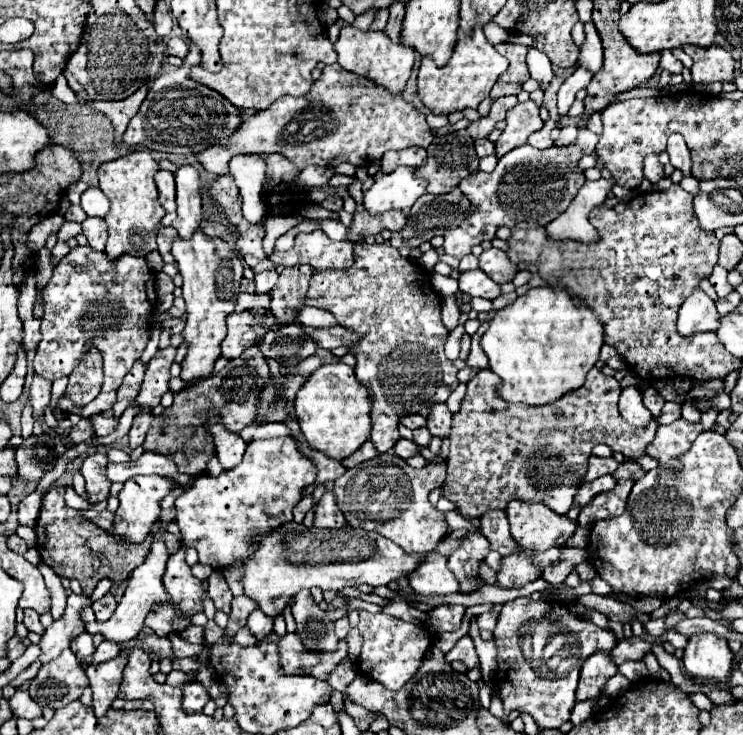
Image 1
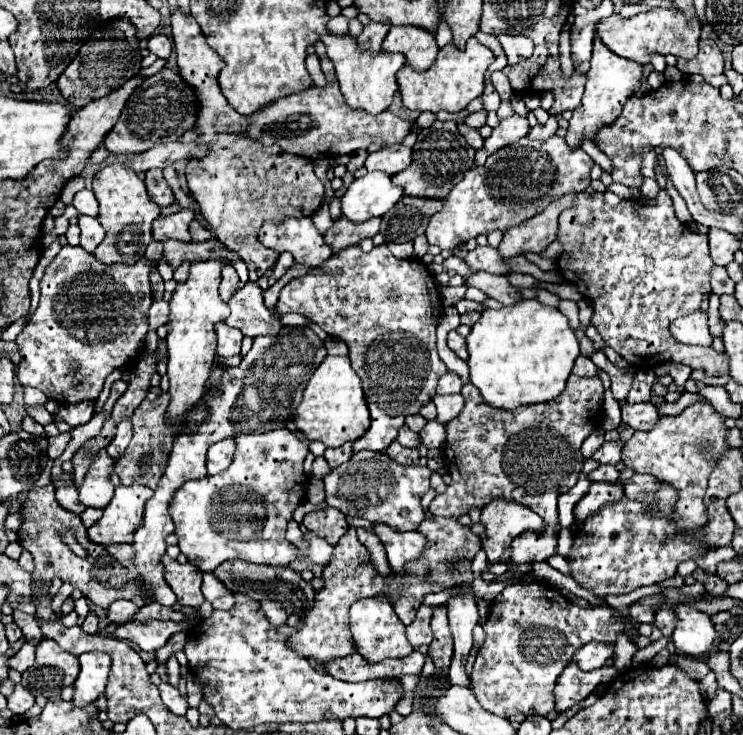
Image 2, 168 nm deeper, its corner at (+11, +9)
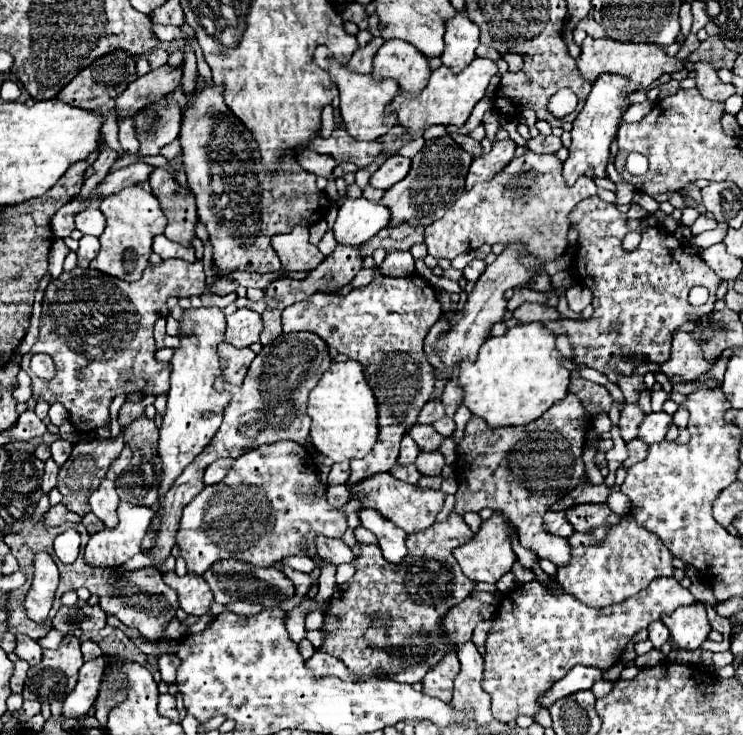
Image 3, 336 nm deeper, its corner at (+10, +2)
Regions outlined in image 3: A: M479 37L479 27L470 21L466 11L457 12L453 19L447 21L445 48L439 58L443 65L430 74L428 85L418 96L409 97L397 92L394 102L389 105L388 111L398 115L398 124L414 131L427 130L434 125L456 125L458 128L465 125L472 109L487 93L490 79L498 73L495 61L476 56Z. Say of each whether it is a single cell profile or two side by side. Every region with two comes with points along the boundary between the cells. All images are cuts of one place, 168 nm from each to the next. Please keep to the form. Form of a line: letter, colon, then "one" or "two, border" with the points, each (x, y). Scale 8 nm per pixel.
A: two, border (477, 56), (456, 73), (443, 65)

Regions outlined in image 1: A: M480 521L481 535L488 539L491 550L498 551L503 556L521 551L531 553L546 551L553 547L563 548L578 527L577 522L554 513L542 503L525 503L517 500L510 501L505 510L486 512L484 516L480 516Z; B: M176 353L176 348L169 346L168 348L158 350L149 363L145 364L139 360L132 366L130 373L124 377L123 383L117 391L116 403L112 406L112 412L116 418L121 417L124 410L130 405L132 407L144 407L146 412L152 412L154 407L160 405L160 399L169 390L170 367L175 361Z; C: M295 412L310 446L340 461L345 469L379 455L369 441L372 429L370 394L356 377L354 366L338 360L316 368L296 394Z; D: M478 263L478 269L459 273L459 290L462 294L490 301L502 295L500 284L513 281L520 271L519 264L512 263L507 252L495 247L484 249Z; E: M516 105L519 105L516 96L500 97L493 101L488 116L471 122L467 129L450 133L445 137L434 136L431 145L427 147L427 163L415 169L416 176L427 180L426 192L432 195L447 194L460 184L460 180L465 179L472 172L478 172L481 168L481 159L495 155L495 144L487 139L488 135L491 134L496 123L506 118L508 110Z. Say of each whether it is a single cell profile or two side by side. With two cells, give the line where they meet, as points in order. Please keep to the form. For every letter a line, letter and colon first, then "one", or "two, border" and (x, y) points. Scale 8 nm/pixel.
A: two, border (505, 510), (511, 538), (521, 550)
B: two, border (147, 364), (139, 390), (131, 404)
C: two, border (368, 440), (354, 452), (340, 461)
D: two, border (478, 268), (489, 276), (499, 284)
E: two, border (486, 138), (478, 137), (473, 142), (475, 153), (480, 159)

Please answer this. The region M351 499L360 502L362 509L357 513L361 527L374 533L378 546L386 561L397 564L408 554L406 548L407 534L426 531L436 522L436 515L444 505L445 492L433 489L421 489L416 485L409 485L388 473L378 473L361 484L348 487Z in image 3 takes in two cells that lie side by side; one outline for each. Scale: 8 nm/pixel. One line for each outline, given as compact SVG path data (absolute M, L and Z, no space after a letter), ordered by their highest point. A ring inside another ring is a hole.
M390 472L378 473L377 476L369 477L362 480L361 484L348 488L351 499L359 501L362 508L375 509L407 534L426 531L431 527L446 499L445 492L441 490L421 489L416 485L409 485L390 475Z
M362 508L358 513L361 527L374 533L378 546L386 561L397 564L408 554L406 548L407 533L371 508Z

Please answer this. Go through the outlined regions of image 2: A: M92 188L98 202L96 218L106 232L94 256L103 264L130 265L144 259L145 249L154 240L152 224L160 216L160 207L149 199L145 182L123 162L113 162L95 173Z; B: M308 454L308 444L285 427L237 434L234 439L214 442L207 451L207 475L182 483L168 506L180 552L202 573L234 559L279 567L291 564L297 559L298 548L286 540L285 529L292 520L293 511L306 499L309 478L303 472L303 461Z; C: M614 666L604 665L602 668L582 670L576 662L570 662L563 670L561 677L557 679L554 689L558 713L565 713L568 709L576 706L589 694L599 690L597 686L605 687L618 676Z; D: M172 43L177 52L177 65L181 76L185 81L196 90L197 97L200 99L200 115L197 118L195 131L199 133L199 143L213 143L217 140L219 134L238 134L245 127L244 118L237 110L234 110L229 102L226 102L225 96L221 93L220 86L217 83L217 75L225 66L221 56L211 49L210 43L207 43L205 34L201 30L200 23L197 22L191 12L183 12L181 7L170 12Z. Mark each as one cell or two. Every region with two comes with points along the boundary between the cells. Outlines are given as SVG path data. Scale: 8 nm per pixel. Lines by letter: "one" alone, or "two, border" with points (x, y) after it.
A: one
B: two, border (234, 439), (235, 449), (229, 464), (219, 472), (207, 475)
C: one
D: one

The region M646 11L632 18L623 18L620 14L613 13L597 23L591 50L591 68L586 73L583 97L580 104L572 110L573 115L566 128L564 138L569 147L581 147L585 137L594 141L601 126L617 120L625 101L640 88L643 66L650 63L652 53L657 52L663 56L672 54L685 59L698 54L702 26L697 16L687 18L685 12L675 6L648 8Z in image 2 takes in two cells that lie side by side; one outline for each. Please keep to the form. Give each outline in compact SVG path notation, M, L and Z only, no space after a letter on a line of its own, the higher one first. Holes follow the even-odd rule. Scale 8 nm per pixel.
M671 6L670 8L647 9L632 18L623 18L620 14L608 16L596 25L596 35L609 50L621 58L636 60L641 65L650 63L650 55L654 52L666 56L668 54L685 59L693 58L698 54L698 41L702 32L701 22L697 16L687 18L685 12Z
M595 35L591 50L591 68L586 73L586 83L582 100L575 109L572 110L571 119L565 141L569 147L581 147L582 139L585 137L594 141L595 134L601 126L614 122L621 115L623 105L634 91L640 88L643 77L643 66L636 60L627 60L617 56L615 52L609 50L598 35Z

